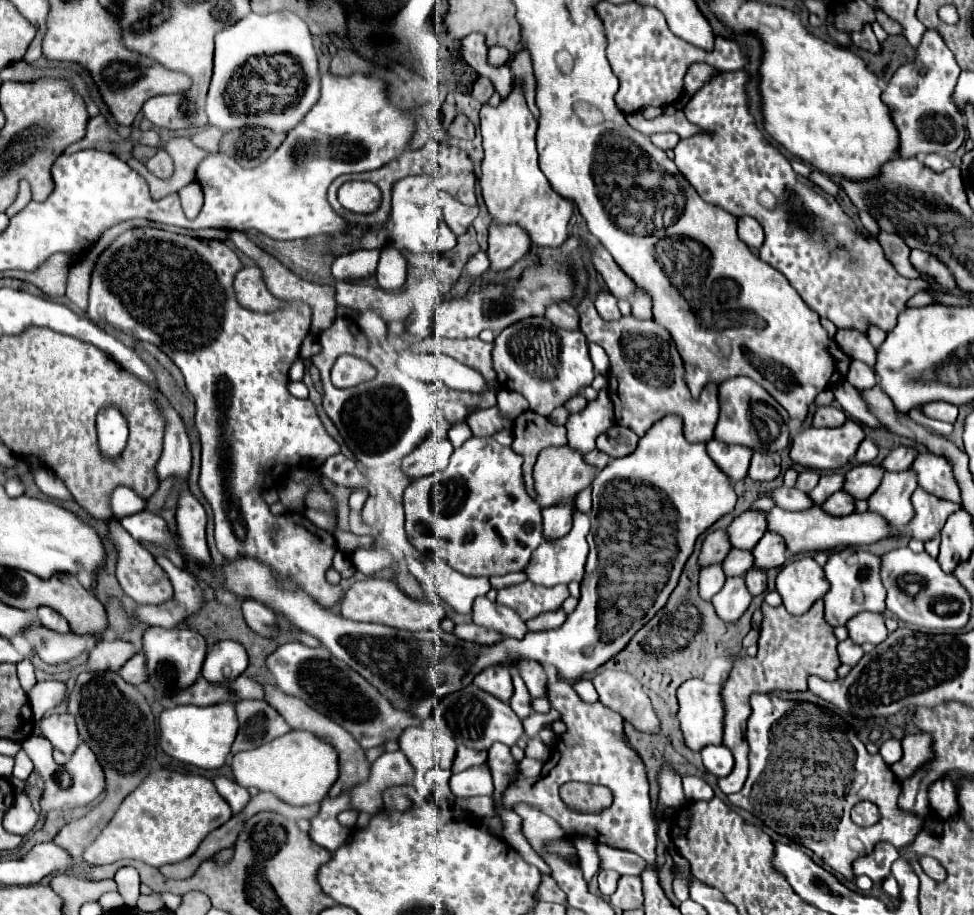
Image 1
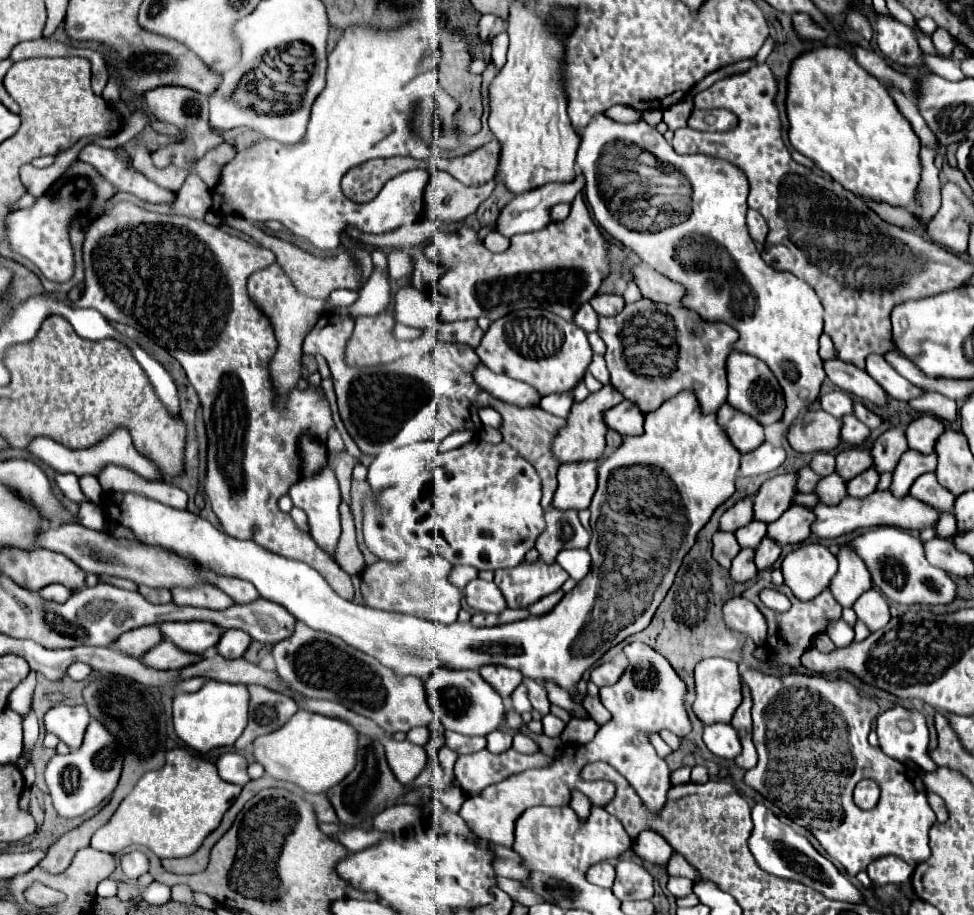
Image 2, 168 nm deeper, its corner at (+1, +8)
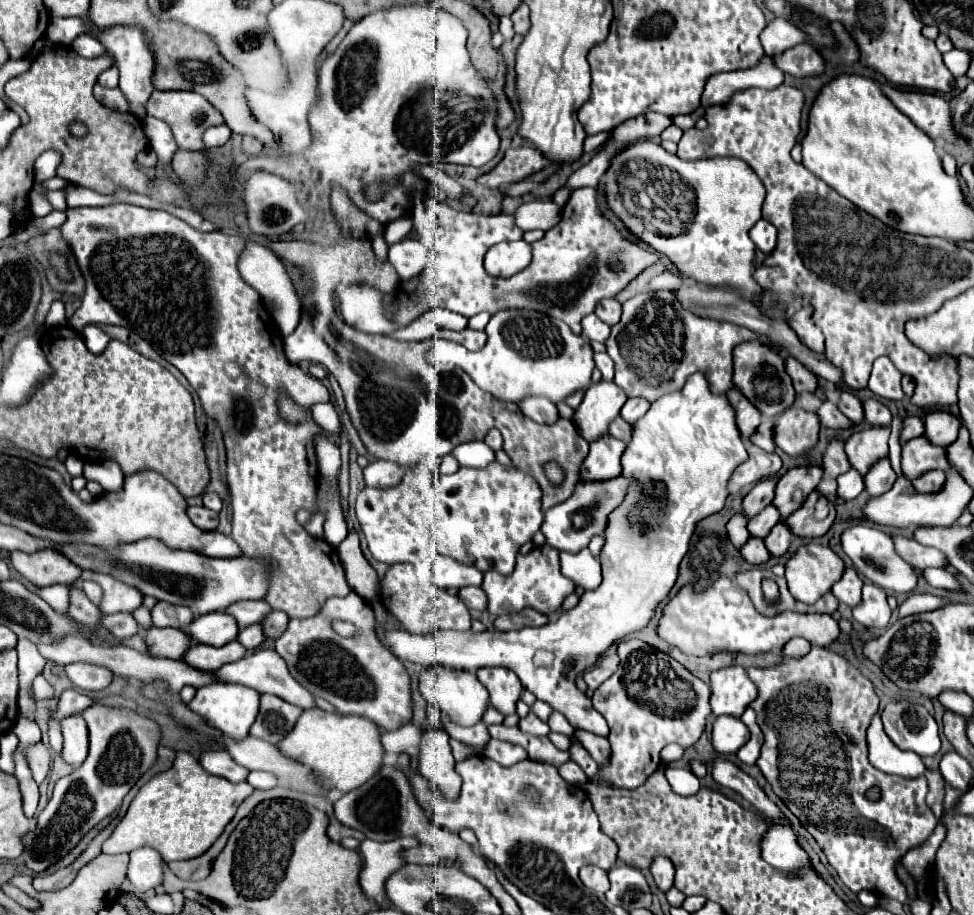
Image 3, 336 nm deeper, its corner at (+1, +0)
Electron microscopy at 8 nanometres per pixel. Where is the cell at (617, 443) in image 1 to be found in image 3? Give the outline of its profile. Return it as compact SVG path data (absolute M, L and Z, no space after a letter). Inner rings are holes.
M627 399L627 403L623 405L619 417L621 417L625 423L635 425L637 419L641 419L641 417L647 413L649 405L651 405L651 403L645 401L645 399Z

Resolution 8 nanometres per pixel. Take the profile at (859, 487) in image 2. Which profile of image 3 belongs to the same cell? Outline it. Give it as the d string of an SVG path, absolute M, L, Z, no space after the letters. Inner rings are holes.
M881 459L877 461L869 473L863 477L865 481L865 491L871 495L871 497L877 497L877 495L883 495L885 491L889 491L889 487L893 487L897 475L893 473L891 465L889 465L889 459Z

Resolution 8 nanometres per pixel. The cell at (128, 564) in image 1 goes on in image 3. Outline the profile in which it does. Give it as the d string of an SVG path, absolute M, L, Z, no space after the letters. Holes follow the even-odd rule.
M157 603L151 609L153 627L175 627L185 629L193 621L193 613L189 607L173 607L171 603Z

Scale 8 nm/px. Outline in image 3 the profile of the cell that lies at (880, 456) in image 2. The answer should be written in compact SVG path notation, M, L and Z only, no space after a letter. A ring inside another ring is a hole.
M905 417L901 423L901 435L899 435L899 443L905 445L909 439L921 437L923 435L923 427L921 427L921 419L919 417Z

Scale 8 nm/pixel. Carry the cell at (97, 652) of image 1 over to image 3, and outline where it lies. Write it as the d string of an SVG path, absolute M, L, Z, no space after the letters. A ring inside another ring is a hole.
M151 627L143 635L143 641L147 645L147 653L151 657L161 657L161 659L181 659L185 647L191 645L191 639L187 639L187 635L181 629Z

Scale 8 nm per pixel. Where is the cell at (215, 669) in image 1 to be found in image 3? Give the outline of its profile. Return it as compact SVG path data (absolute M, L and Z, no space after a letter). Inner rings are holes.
M249 625L249 627L241 629L239 635L237 635L237 641L239 641L245 649L249 649L249 651L257 649L257 647L263 643L263 639L265 639L265 637L263 637L263 631L261 631L259 625Z

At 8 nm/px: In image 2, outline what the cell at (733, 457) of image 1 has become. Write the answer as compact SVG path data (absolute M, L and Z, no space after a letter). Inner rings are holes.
M723 403L717 411L717 421L727 429L733 445L741 451L753 451L753 447L759 447L763 443L763 427L757 423L757 419L749 419L749 415L729 407L729 403Z

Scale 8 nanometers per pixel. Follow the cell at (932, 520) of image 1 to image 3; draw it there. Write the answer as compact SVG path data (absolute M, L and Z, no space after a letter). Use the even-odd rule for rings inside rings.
M927 471L925 475L913 479L913 487L919 491L919 493L937 493L943 489L945 485L945 473L943 471Z

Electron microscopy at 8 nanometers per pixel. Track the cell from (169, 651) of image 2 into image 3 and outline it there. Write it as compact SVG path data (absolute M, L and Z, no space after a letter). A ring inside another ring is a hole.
M231 641L223 647L191 645L185 651L185 655L181 657L181 661L193 669L199 669L199 671L217 671L221 665L233 663L245 655L247 655L245 647L241 647L237 641Z

